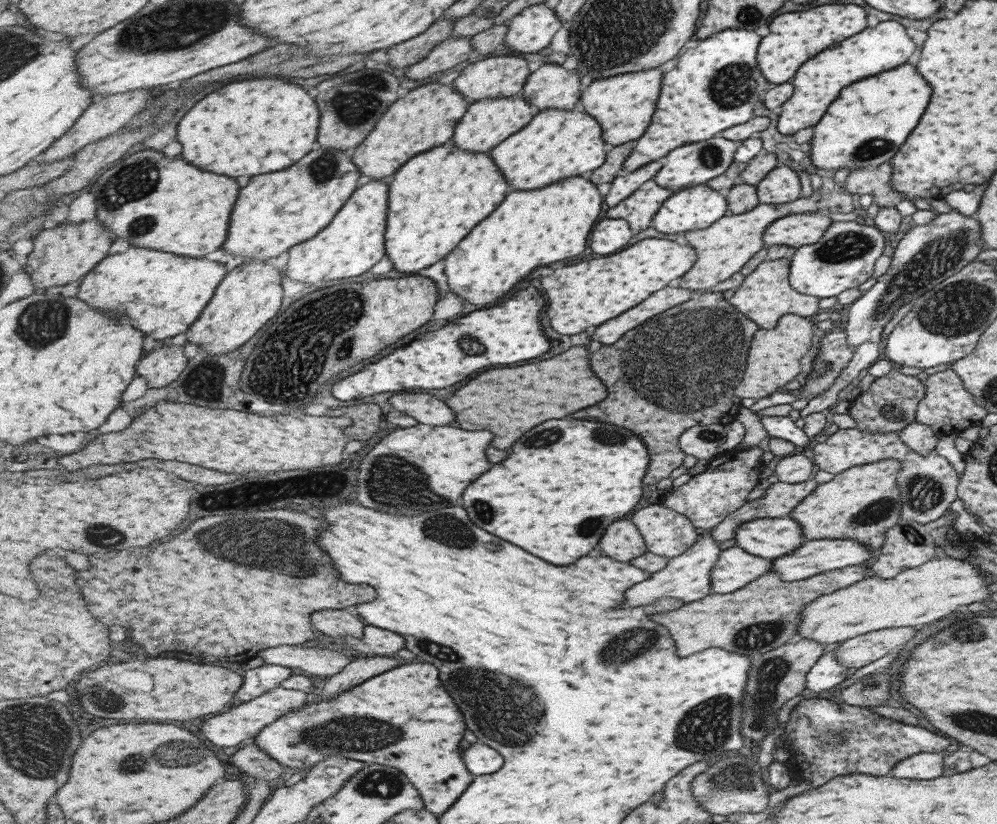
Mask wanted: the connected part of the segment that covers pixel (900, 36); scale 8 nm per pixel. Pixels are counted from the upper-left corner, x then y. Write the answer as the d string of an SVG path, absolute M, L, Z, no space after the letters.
M898 19L876 25L869 23L867 28L857 32L857 36L841 40L833 48L825 48L815 58L809 58L805 64L801 64L801 68L795 72L791 80L793 94L778 106L780 111L776 121L777 132L791 135L801 128L817 124L821 114L827 110L831 100L837 98L843 86L895 68L903 64L911 54L913 54L913 42Z

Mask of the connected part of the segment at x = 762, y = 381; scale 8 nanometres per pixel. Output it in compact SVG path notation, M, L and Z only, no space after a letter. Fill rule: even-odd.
M784 315L773 330L761 330L753 336L753 344L749 348L749 362L745 366L745 374L741 384L737 384L737 396L754 398L755 400L773 394L777 388L785 386L799 374L799 360L811 346L811 323L808 319L797 315Z

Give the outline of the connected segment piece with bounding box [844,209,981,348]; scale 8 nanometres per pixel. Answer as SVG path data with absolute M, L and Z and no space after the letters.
M951 209L947 213L938 214L935 219L925 225L913 225L909 230L905 231L902 236L894 239L893 254L890 257L891 262L886 271L876 278L876 282L861 296L853 301L847 307L847 321L844 325L844 343L851 348L856 348L862 342L879 342L879 334L883 330L883 326L891 316L910 300L915 300L925 291L933 288L945 278L953 276L959 272L963 266L975 260L977 254L981 252L981 248L977 246L977 241L980 238L979 224L975 216L965 216L958 213L957 210Z

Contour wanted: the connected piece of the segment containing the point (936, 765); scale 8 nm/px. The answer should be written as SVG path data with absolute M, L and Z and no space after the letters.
M919 753L900 760L892 769L891 777L909 780L931 780L941 776L942 753Z

